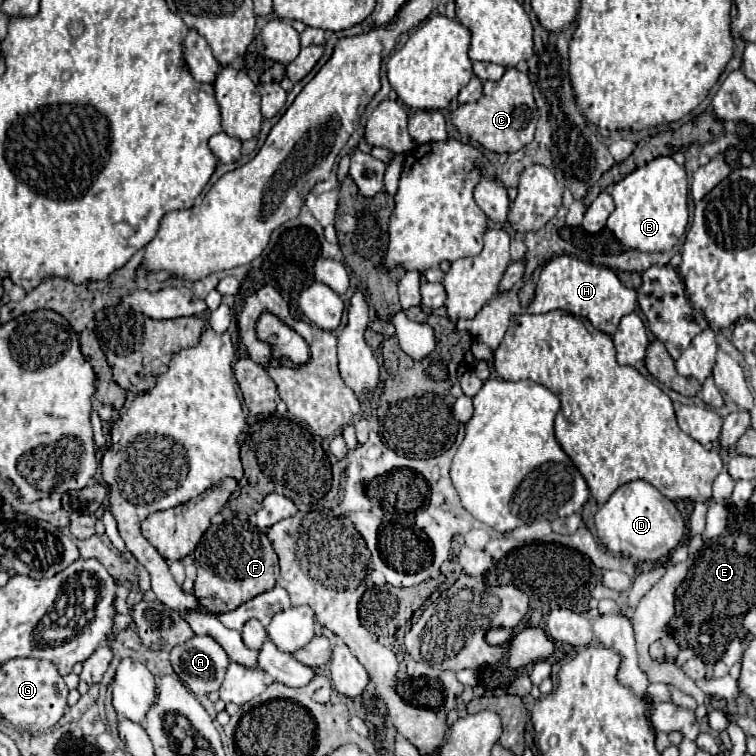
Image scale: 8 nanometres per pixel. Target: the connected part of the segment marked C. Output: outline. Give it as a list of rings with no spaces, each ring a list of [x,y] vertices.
[[[510,67],[500,81],[486,81],[484,95],[476,103],[460,105],[452,113],[454,127],[480,143],[484,149],[494,153],[514,153],[534,139],[534,129],[538,121],[538,109],[532,95],[532,83],[526,73]]]

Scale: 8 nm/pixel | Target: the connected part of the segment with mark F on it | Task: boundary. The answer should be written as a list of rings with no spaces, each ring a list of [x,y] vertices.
[[[236,515],[232,521],[214,521],[206,529],[194,551],[194,563],[198,569],[194,595],[212,613],[232,611],[248,599],[270,591],[280,573],[278,555],[274,553],[266,533],[254,527],[248,519],[240,521]]]

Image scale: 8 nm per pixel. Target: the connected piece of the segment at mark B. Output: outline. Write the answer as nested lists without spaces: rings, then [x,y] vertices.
[[[656,157],[644,167],[610,187],[616,209],[608,217],[608,229],[620,239],[624,247],[644,253],[666,251],[684,235],[688,225],[688,177],[682,165],[672,157]]]

